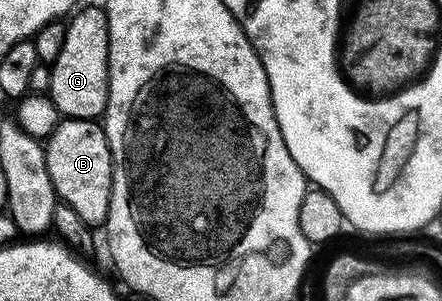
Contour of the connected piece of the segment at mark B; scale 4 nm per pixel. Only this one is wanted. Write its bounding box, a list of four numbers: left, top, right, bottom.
[44,119,114,227]

